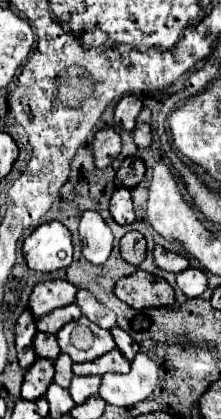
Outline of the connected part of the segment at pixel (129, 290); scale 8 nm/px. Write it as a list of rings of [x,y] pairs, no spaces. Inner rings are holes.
[[[137,270],[115,284],[115,296],[131,308],[159,308],[175,302],[173,288],[149,272]]]

